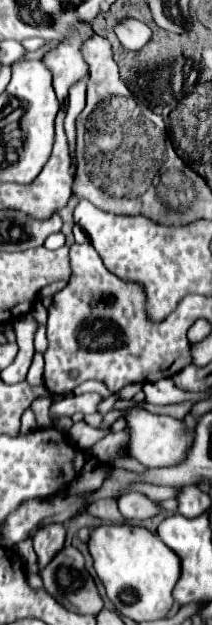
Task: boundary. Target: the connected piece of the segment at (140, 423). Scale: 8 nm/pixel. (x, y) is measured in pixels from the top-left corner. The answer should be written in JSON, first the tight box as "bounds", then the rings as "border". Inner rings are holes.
{"bounds":[123,407,193,467],"border":[[[131,407],[131,409],[127,409],[123,419],[125,419],[127,431],[129,431],[129,439],[127,439],[127,445],[125,445],[127,455],[131,459],[141,461],[141,465],[145,465],[145,467],[177,465],[179,461],[183,461],[185,449],[193,443],[193,433],[185,427],[183,421],[177,421],[173,417],[155,415],[155,413],[141,409],[141,407]]]}

